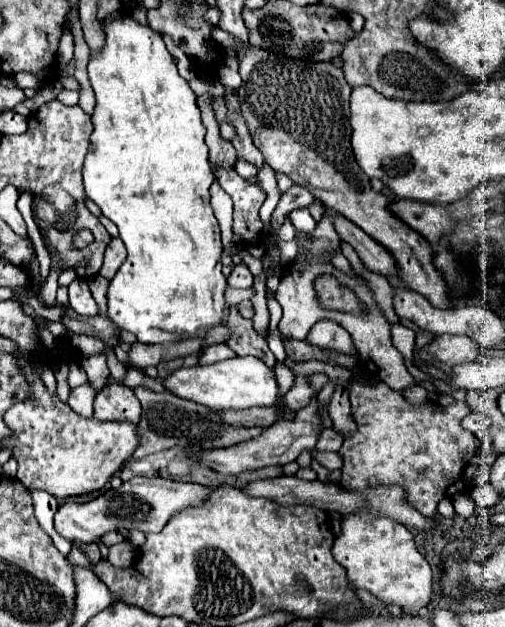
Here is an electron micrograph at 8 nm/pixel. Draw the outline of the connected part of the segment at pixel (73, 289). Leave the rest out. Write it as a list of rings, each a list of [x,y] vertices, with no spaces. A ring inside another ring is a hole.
[[[74,279],[70,285],[68,285],[68,295],[70,295],[70,307],[84,315],[84,317],[90,317],[90,315],[96,315],[98,313],[98,307],[92,299],[92,293],[88,289],[88,283],[82,281],[82,279]]]

